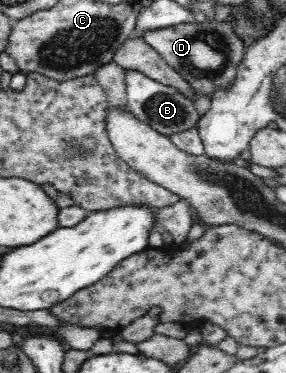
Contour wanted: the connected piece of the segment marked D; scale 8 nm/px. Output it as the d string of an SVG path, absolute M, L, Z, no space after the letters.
M204 18L180 23L169 28L148 30L141 38L170 66L184 77L198 93L212 96L221 87L228 87L244 59L245 44L226 21L209 22Z

